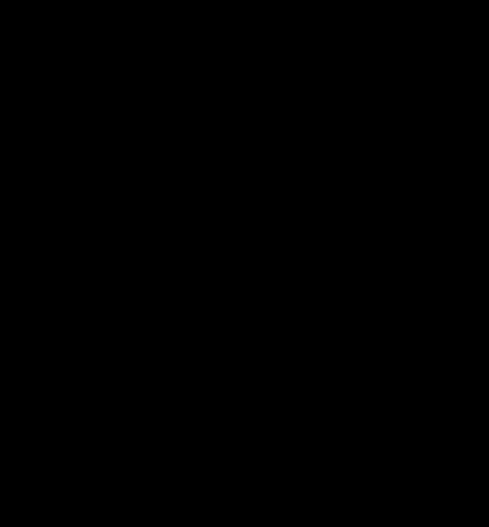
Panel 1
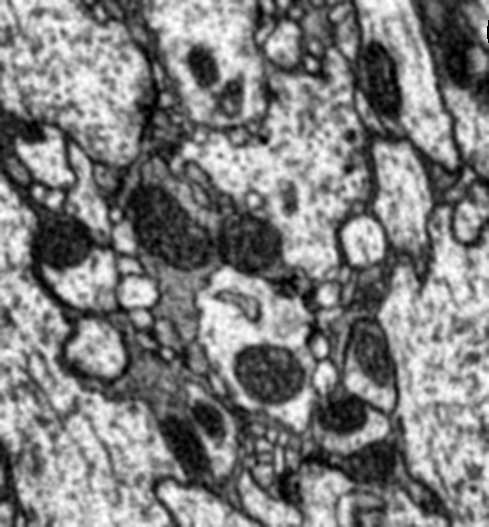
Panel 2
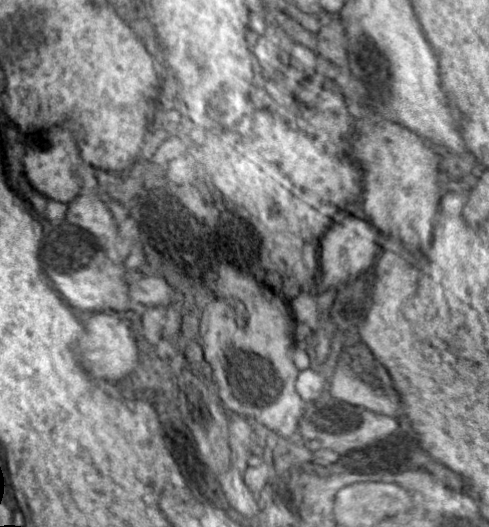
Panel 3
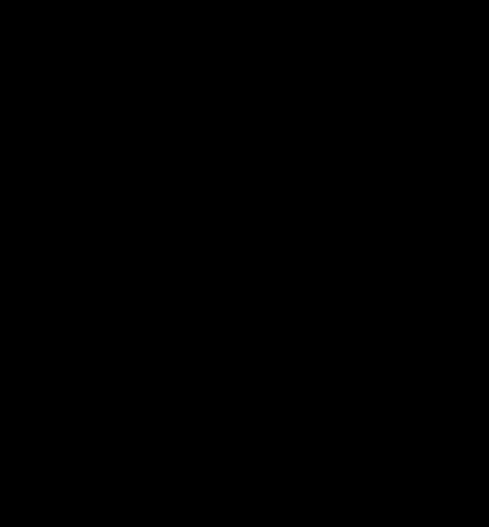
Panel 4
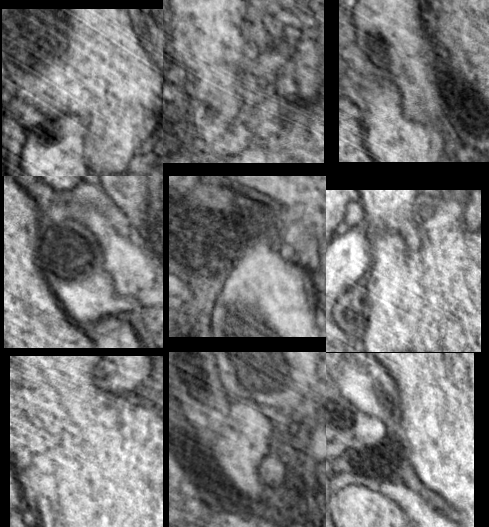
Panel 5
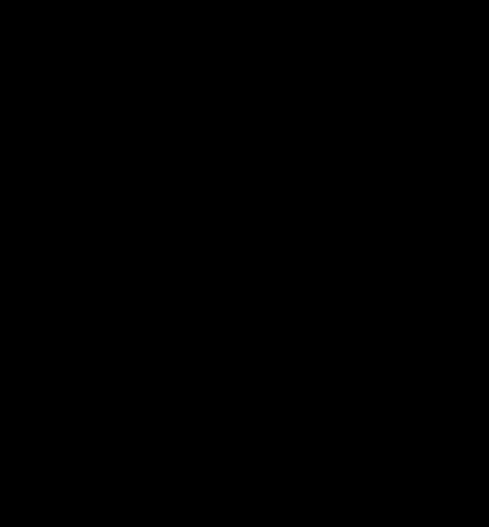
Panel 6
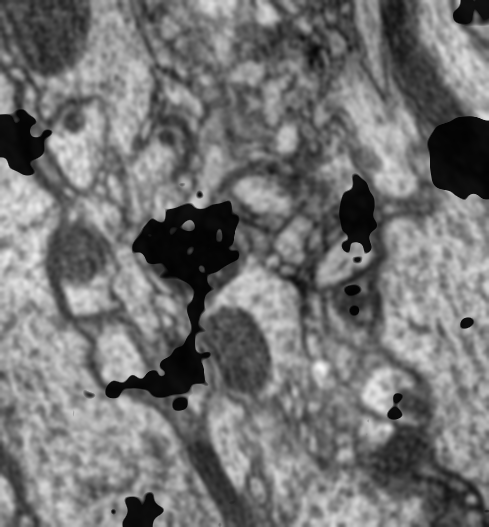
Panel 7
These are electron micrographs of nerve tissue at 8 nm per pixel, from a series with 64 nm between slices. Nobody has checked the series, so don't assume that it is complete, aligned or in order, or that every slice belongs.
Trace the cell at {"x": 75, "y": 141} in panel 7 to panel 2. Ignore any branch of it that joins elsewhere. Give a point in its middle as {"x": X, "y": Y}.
{"x": 41, "y": 147}

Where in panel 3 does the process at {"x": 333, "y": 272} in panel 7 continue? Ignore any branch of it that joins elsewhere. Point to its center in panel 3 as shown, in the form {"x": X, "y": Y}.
{"x": 347, "y": 252}

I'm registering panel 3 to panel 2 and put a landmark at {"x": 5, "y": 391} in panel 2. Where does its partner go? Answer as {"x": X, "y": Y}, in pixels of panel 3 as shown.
{"x": 9, "y": 386}

